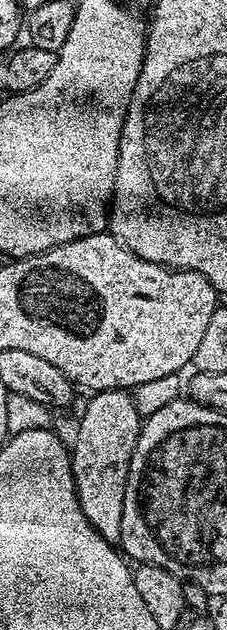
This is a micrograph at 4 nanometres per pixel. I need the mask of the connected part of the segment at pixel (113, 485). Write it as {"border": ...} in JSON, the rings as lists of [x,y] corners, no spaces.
{"border":[[[102,389],[89,397],[92,398],[84,409],[84,418],[76,429],[76,442],[70,445],[72,474],[82,515],[86,515],[90,527],[94,527],[102,539],[116,543],[124,533],[122,513],[127,472],[132,469],[130,461],[138,443],[142,418],[136,410],[131,392]]]}

